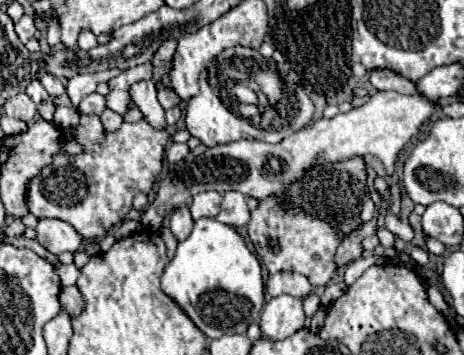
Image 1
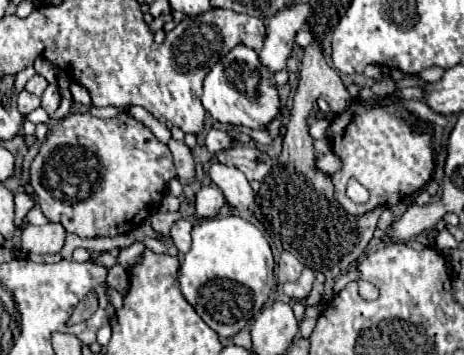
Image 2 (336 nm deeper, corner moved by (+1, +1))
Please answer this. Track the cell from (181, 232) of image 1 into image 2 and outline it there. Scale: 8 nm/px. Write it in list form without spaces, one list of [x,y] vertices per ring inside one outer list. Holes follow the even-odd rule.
[[[181,218],[181,220],[177,220],[173,226],[171,226],[171,240],[173,240],[173,244],[177,246],[177,250],[181,252],[181,254],[185,254],[189,248],[191,248],[191,228],[193,228],[193,224],[189,222],[189,220],[185,220],[185,218]]]

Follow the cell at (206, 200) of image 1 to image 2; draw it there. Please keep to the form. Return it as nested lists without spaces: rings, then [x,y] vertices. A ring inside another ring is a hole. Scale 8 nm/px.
[[[203,186],[197,192],[197,216],[213,218],[225,206],[225,196],[217,186]]]

